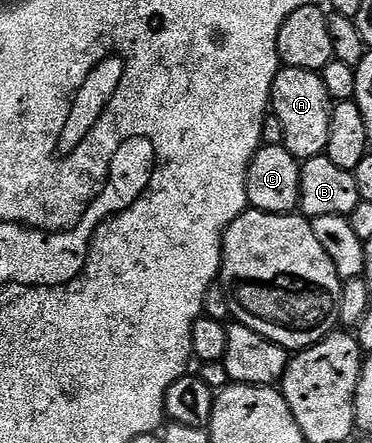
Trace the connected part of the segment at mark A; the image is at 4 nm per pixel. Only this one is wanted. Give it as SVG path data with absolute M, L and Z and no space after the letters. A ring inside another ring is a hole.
M283 67L273 79L269 109L273 117L275 113L283 128L281 143L300 163L308 161L310 157L324 156L332 108L333 102L325 91L325 83L319 73Z

